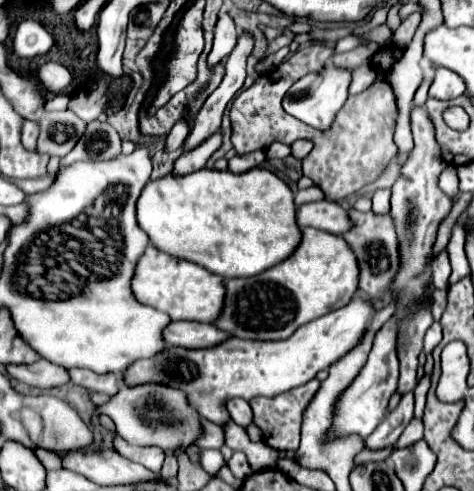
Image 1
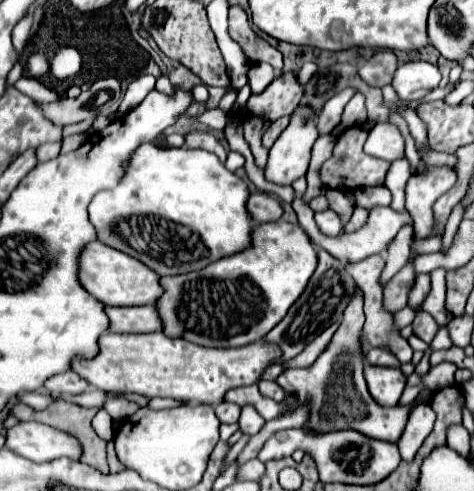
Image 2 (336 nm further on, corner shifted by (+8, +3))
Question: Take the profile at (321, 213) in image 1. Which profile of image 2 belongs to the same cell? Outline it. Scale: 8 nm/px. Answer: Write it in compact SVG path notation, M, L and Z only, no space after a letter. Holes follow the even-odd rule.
M256 192L248 200L248 212L250 212L254 224L262 224L262 222L276 222L276 220L280 220L282 214L284 214L284 208L282 208L280 200L272 198L270 194Z

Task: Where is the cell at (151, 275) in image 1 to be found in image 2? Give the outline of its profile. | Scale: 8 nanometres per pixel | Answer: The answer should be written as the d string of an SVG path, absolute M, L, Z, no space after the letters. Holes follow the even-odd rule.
M90 242L80 256L80 282L82 286L96 296L106 306L140 306L140 304L154 304L164 292L160 288L160 276L150 268L144 268L140 260L132 260L124 252L116 252L108 248L108 244Z

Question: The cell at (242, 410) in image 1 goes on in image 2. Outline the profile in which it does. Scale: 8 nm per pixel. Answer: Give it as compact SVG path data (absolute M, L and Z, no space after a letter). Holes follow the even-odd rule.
M222 402L222 404L218 404L216 408L216 416L218 416L218 420L220 422L238 422L238 416L240 416L240 406L236 406L236 404L232 404L232 402Z

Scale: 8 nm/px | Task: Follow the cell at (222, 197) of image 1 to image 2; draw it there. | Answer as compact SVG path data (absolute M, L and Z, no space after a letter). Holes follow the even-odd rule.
M142 144L134 152L120 184L98 192L88 206L88 214L100 242L134 256L160 276L174 276L206 268L208 264L232 256L252 244L252 218L248 216L246 206L248 196L250 190L246 182L230 172L212 152Z

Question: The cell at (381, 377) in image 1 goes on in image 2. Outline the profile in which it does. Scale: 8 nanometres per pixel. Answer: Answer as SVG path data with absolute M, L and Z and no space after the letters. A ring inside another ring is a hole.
M366 364L364 378L368 384L368 392L376 400L376 404L396 406L406 384L406 378L400 368L376 368L372 364Z

